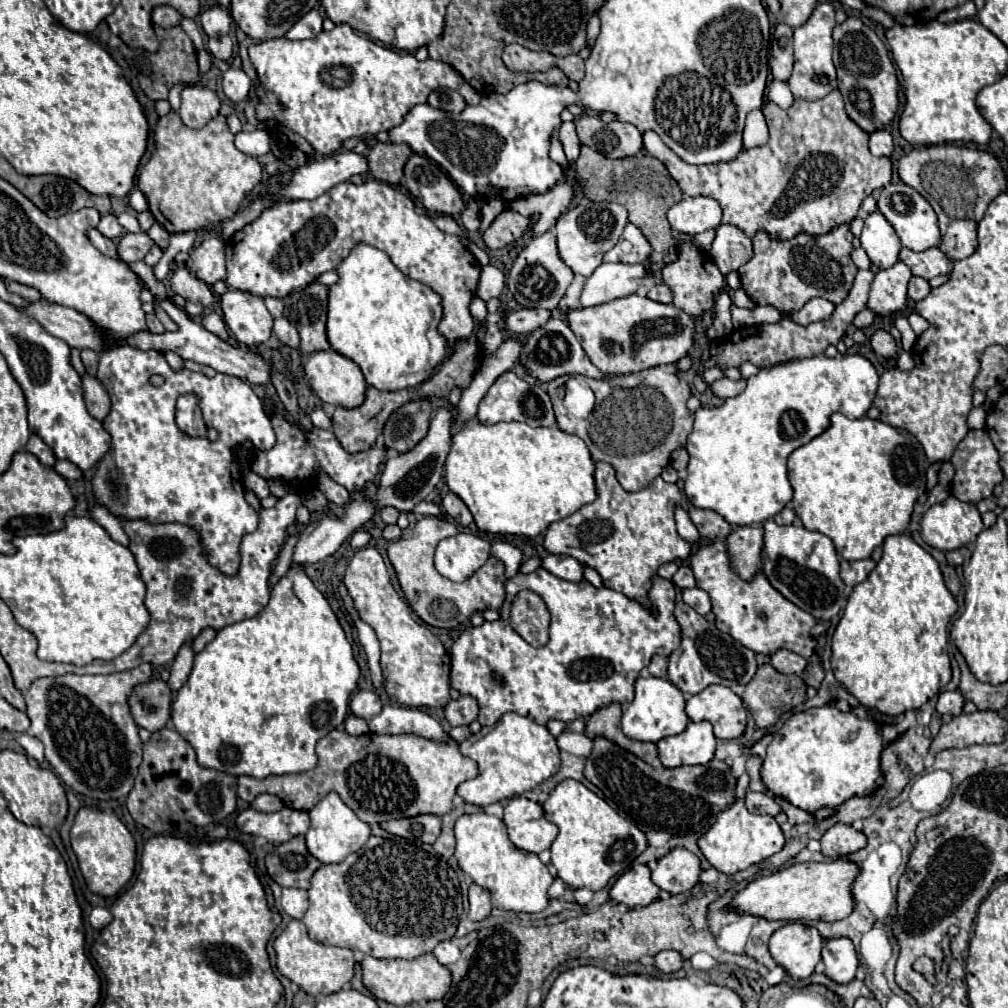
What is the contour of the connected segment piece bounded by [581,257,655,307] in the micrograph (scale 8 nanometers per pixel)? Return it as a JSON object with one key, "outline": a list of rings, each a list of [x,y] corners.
{"outline":[[[653,257],[639,265],[623,265],[623,263],[601,263],[591,279],[587,277],[583,293],[581,293],[581,305],[593,307],[601,305],[619,297],[633,295],[641,285],[645,285],[651,277],[651,265]]]}

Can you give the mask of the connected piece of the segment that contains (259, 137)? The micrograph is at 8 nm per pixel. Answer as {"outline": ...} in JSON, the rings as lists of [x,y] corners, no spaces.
{"outline":[[[255,129],[255,131],[241,131],[235,135],[235,147],[239,151],[243,151],[245,155],[257,157],[257,155],[265,155],[267,151],[271,151],[269,145],[269,135],[263,129]]]}

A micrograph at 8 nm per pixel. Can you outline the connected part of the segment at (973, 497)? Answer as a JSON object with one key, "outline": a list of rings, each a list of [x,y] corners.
{"outline":[[[969,431],[967,437],[957,445],[951,463],[955,465],[955,479],[953,479],[953,495],[959,501],[979,503],[981,499],[993,497],[993,487],[1003,481],[1003,471],[999,467],[999,453],[991,443],[987,431]]]}

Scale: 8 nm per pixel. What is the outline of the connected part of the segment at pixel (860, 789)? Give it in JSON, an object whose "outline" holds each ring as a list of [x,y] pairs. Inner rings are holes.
{"outline":[[[833,705],[825,707],[813,707],[801,713],[795,713],[785,721],[785,725],[777,731],[773,741],[767,747],[767,757],[763,759],[761,777],[767,789],[787,799],[791,805],[815,813],[821,807],[839,807],[843,801],[851,799],[853,795],[865,795],[867,789],[875,787],[877,777],[881,775],[879,769],[879,755],[883,751],[885,743],[881,735],[877,733],[877,725],[867,719],[857,719],[851,713],[843,713]]]}

